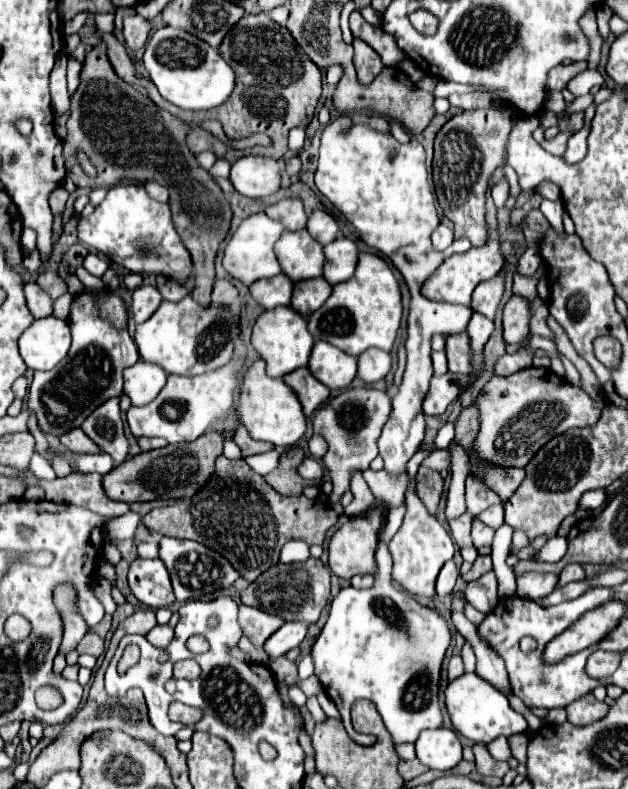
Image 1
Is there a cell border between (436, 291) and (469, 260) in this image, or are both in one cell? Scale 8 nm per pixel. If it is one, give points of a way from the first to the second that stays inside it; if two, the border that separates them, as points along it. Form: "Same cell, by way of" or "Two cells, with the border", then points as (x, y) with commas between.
Same cell, by way of (449, 274)

